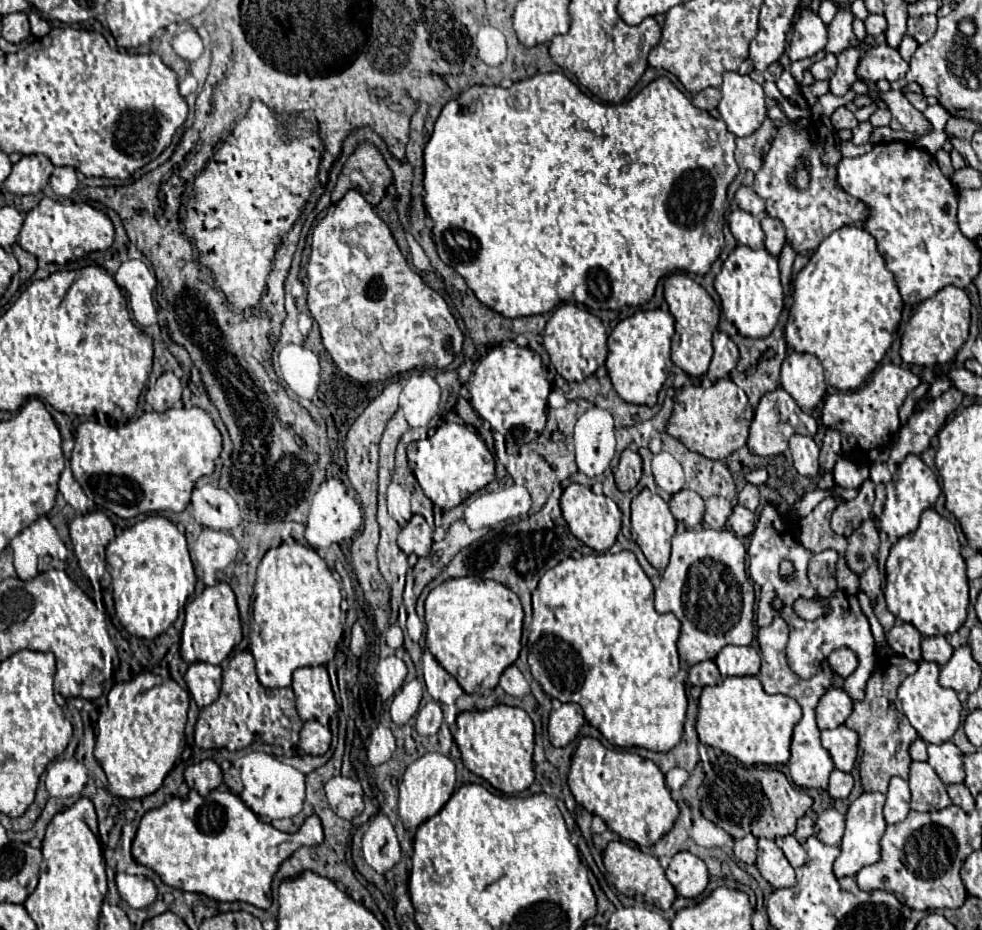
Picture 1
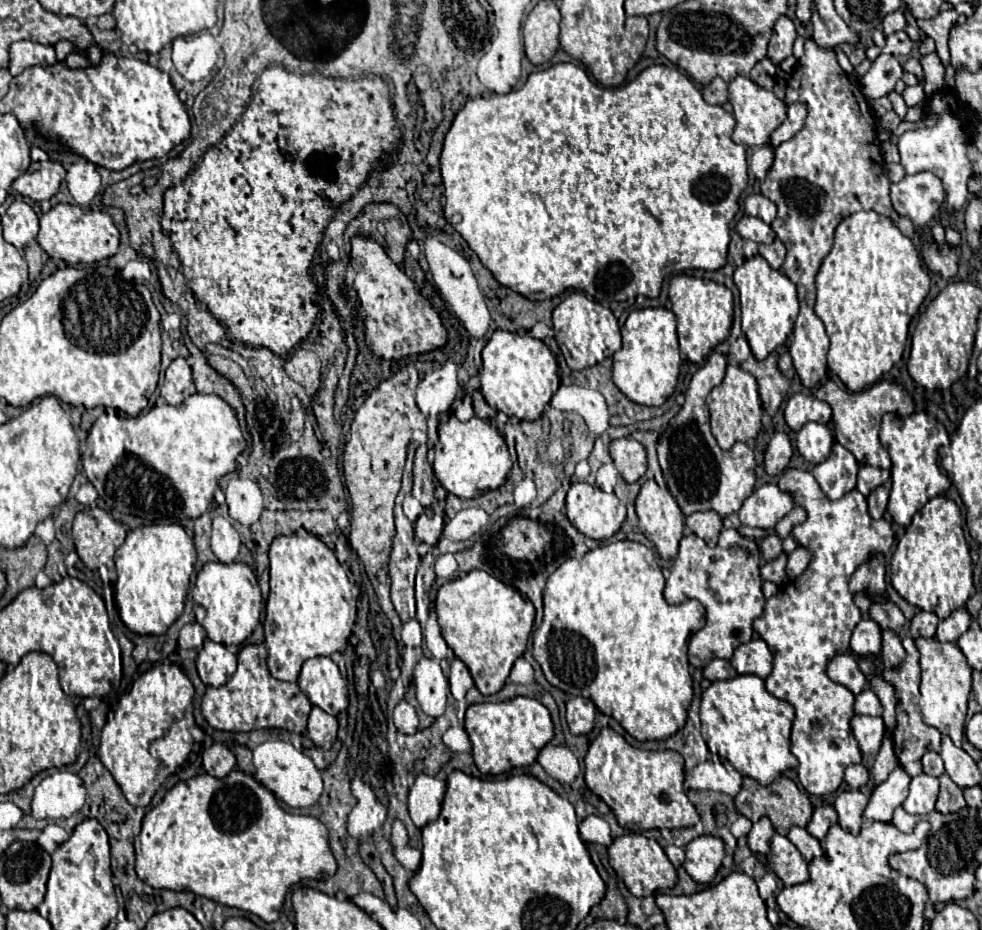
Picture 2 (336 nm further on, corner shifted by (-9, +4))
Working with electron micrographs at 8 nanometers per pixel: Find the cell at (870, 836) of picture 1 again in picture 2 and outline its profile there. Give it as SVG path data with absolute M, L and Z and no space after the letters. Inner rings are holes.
M898 766L886 782L882 782L880 786L874 788L870 802L864 810L864 818L870 822L890 822L892 820L892 812L902 806L902 802L908 796L908 784L910 784L910 776L908 772Z

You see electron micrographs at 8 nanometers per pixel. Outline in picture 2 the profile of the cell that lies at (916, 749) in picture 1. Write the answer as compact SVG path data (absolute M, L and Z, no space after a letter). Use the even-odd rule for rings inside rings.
M928 752L922 758L922 764L924 764L924 772L930 776L942 776L944 774L944 762L936 752Z

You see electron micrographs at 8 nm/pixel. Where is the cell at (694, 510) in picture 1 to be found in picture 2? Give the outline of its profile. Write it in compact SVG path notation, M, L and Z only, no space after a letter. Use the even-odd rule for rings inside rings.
M694 512L686 516L686 526L696 536L700 536L710 548L714 548L722 532L722 518L716 512Z

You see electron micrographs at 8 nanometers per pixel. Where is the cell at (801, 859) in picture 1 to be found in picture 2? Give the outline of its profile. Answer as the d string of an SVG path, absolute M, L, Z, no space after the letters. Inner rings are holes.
M792 826L790 832L788 832L788 840L800 850L800 854L802 854L806 860L812 860L814 856L820 856L820 854L822 854L820 842L818 842L806 828Z

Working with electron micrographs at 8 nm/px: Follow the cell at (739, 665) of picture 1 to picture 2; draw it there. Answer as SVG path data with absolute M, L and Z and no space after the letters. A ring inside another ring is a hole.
M754 638L748 644L738 646L730 662L738 674L754 674L766 678L772 670L772 652L762 638Z

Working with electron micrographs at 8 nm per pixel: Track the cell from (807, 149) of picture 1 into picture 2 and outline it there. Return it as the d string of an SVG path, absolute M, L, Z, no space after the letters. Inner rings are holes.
M806 40L804 48L806 54L798 60L788 80L784 104L802 101L808 116L804 128L774 150L774 164L760 188L778 206L778 216L770 226L786 246L782 272L798 288L800 314L794 322L790 356L802 384L814 388L826 376L826 352L830 344L824 324L814 312L814 278L822 260L832 250L834 230L846 216L866 206L894 222L898 214L890 202L890 180L884 174L876 118L860 92L860 84L846 76L840 64L834 64L834 52L820 48L814 40Z

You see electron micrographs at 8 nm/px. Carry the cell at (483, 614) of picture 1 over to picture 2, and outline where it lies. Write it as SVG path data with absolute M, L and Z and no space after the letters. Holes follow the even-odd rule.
M472 570L456 580L450 580L438 590L436 614L442 638L468 666L476 688L484 696L496 694L504 686L514 660L526 650L534 624L532 602L488 572Z

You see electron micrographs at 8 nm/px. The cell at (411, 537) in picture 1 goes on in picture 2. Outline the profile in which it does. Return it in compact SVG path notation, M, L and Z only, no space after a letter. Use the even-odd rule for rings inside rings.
M426 508L418 520L414 522L414 530L416 530L416 536L420 542L426 542L426 544L436 544L442 536L442 528L444 528L444 520L442 516L438 516L432 508Z

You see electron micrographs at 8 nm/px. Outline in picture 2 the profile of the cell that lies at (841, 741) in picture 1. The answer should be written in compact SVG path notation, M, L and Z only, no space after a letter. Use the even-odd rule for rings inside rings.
M854 716L852 732L854 732L862 752L876 756L886 728L884 728L884 720L880 716Z

